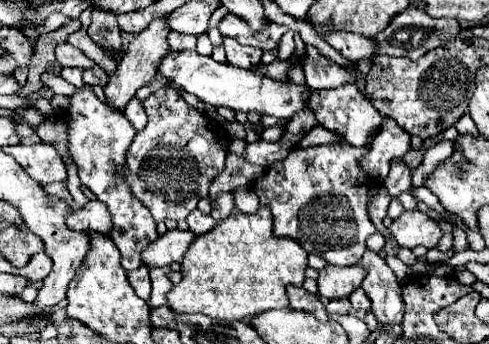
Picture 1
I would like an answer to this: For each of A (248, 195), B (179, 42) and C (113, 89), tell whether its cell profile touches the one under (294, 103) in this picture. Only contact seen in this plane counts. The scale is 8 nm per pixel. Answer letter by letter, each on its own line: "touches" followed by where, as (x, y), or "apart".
A: apart
B: touches (181, 49)
C: touches (159, 59)

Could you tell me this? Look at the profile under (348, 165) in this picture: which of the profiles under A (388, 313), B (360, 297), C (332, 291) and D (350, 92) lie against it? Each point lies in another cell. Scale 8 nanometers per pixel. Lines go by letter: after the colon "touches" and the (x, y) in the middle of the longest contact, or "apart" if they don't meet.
A: touches (361, 257)
B: apart
C: touches (342, 266)
D: touches (354, 145)

